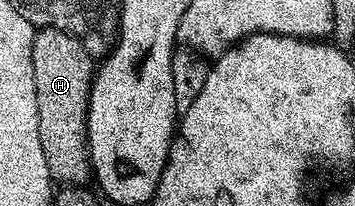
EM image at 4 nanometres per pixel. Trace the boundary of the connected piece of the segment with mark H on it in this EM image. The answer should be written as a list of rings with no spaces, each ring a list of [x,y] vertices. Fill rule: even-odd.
[[[43,26],[32,40],[32,68],[36,84],[36,108],[40,120],[40,144],[48,160],[51,179],[67,186],[91,181],[90,149],[86,143],[86,109],[95,59],[85,42],[63,30]]]

